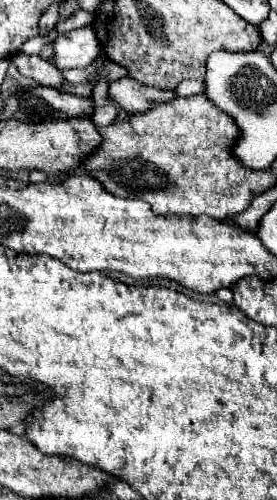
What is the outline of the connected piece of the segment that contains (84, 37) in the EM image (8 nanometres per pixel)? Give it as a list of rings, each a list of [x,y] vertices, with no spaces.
[[[88,24],[78,30],[70,30],[56,38],[56,68],[86,68],[100,54],[102,46],[96,36],[96,30]]]

